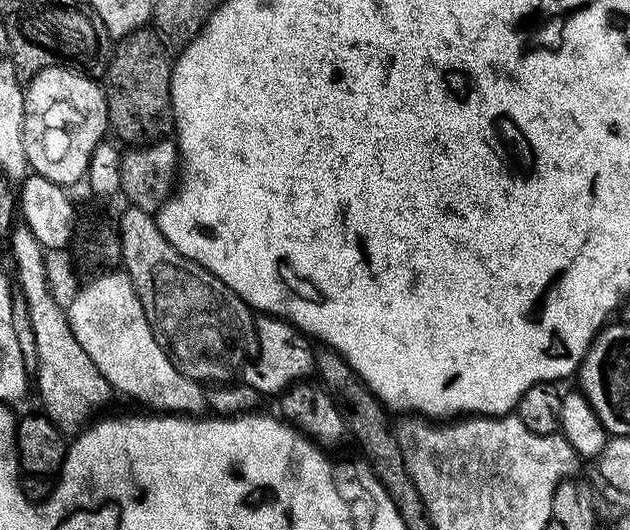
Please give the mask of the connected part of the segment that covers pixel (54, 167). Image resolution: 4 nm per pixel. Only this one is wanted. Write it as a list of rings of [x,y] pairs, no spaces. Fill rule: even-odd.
[[[67,66],[46,68],[24,89],[22,145],[27,165],[36,175],[63,187],[86,177],[92,154],[108,135],[107,93],[89,77]]]

